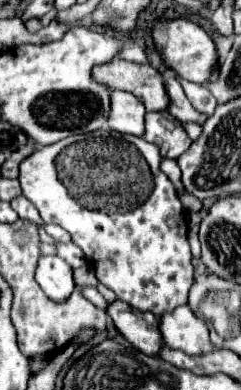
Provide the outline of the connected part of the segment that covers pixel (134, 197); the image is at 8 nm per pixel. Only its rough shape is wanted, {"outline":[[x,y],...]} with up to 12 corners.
{"outline":[[156,145],[36,147],[22,195],[120,301],[188,303],[186,211]]}

